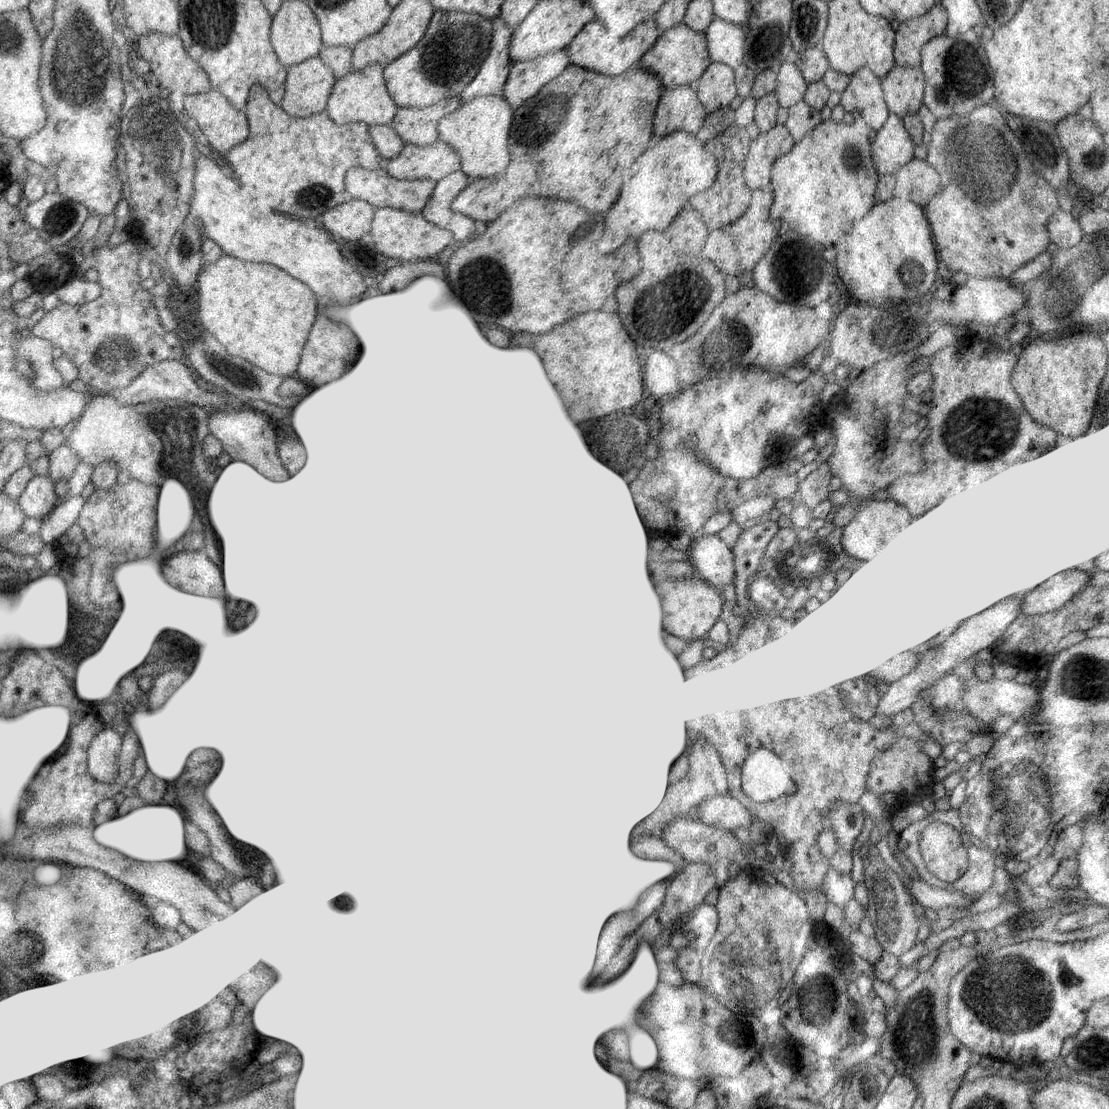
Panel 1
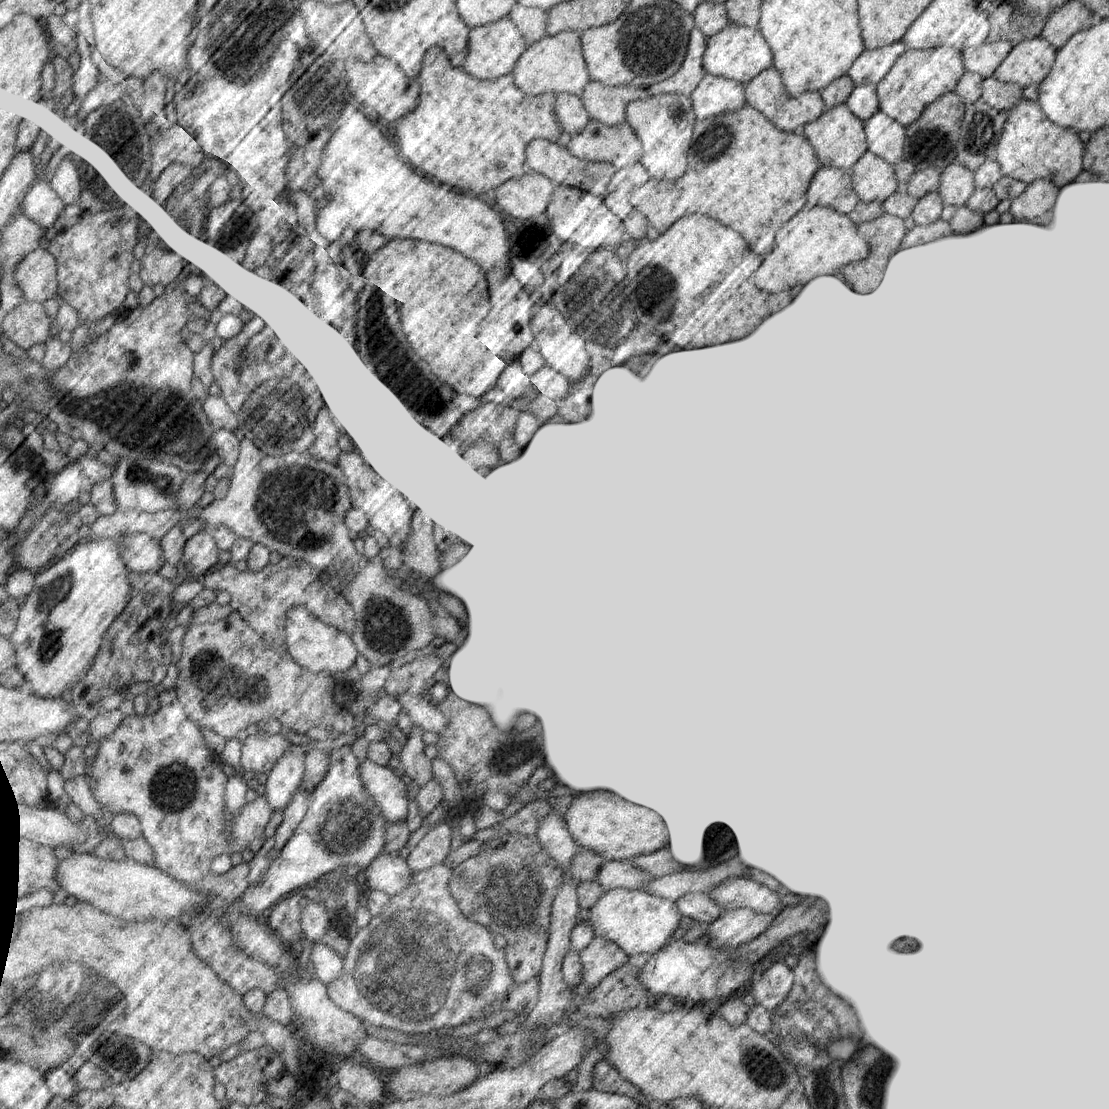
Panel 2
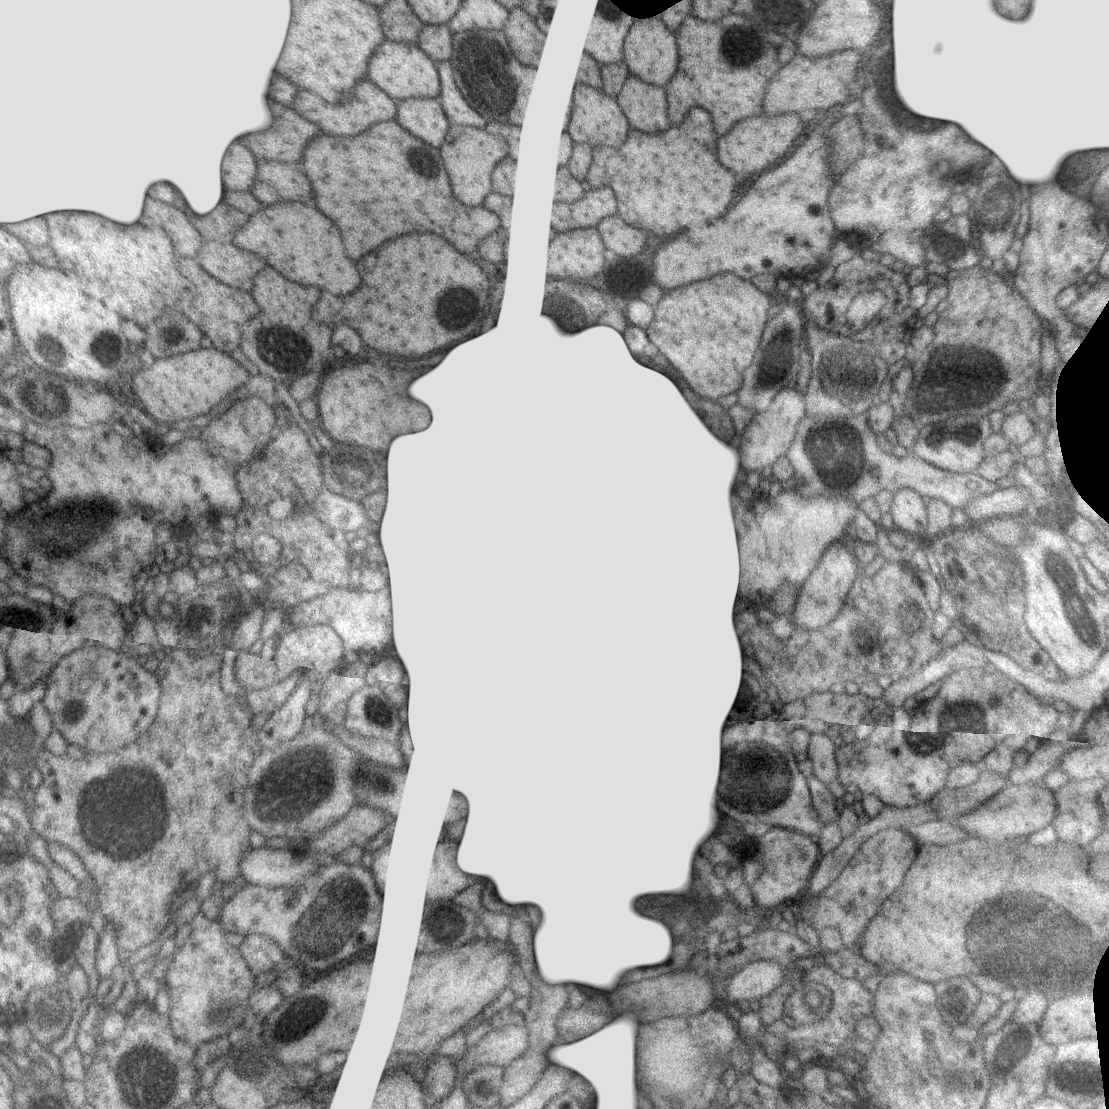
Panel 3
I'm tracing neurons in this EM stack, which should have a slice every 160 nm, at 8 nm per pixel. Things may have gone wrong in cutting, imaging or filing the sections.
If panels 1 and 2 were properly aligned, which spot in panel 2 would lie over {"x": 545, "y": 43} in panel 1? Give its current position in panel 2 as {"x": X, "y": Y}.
{"x": 728, "y": 66}

